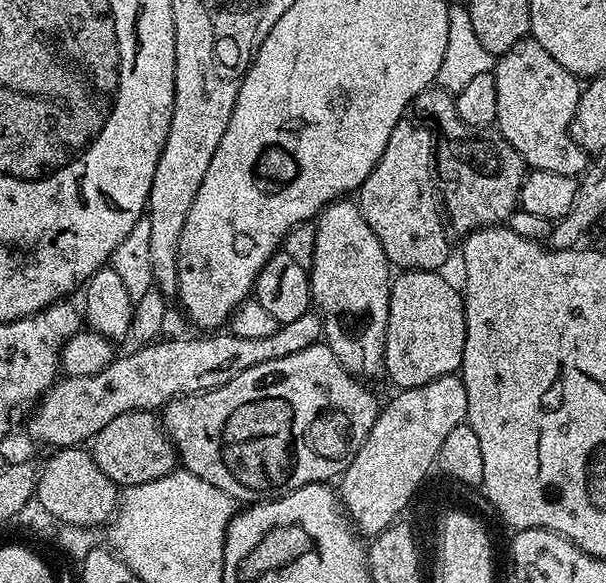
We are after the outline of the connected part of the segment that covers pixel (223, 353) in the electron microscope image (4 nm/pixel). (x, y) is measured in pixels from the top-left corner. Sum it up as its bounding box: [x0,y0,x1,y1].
[25,311,323,449]

